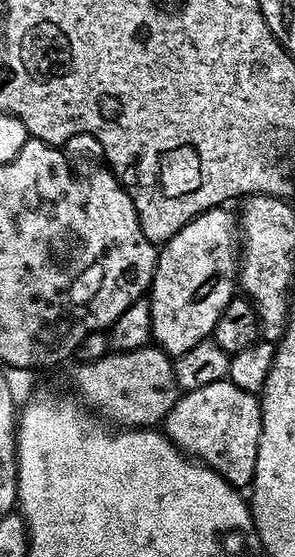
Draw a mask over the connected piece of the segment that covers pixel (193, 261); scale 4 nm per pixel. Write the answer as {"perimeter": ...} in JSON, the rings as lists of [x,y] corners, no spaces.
{"perimeter":[[[227,207],[210,208],[165,240],[156,254],[152,287],[146,293],[155,347],[173,358],[207,339],[236,294],[238,220]]]}

